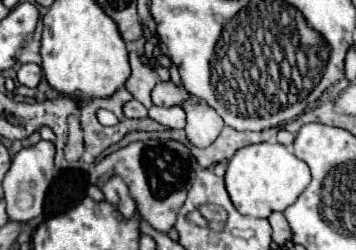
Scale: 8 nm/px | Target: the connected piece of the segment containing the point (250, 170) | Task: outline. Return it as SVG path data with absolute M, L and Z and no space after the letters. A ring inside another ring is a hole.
M259 142L239 148L235 156L229 160L225 172L225 186L233 206L241 214L253 218L269 218L269 214L275 210L283 212L299 198L299 194L309 186L309 182L311 182L309 166L295 154L291 154L283 144L277 142L275 144Z

